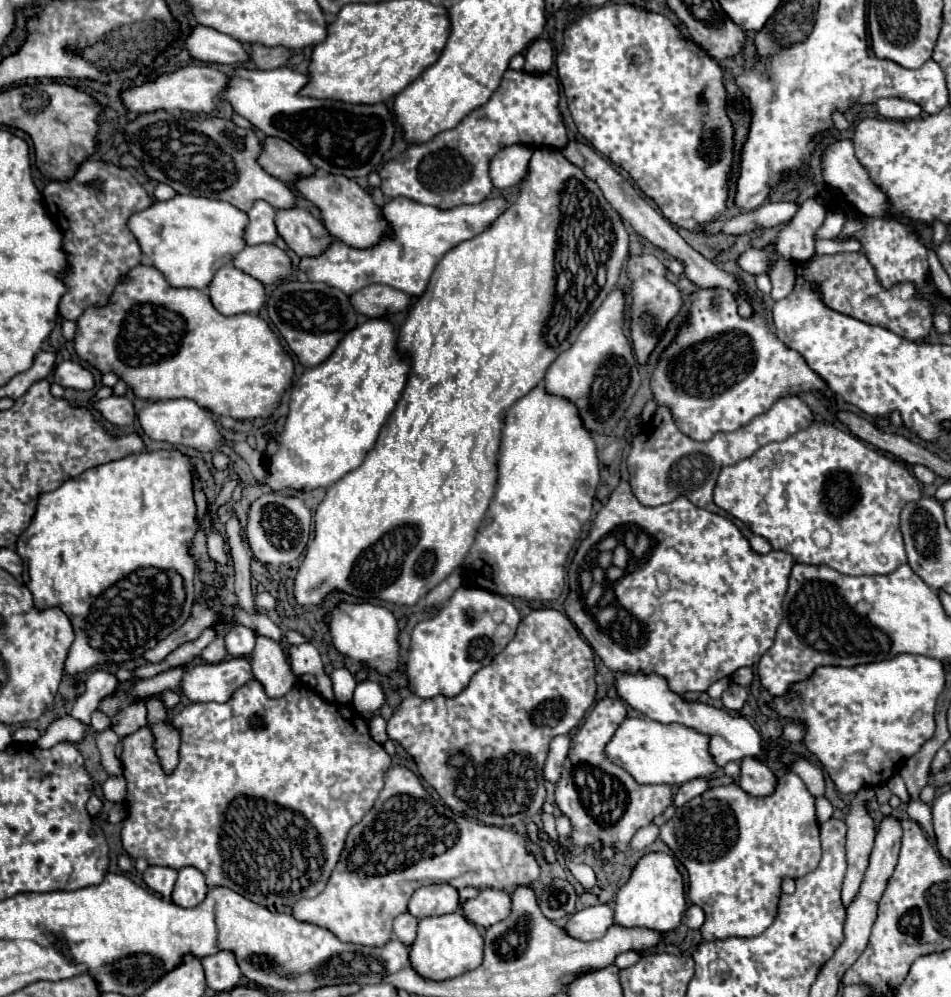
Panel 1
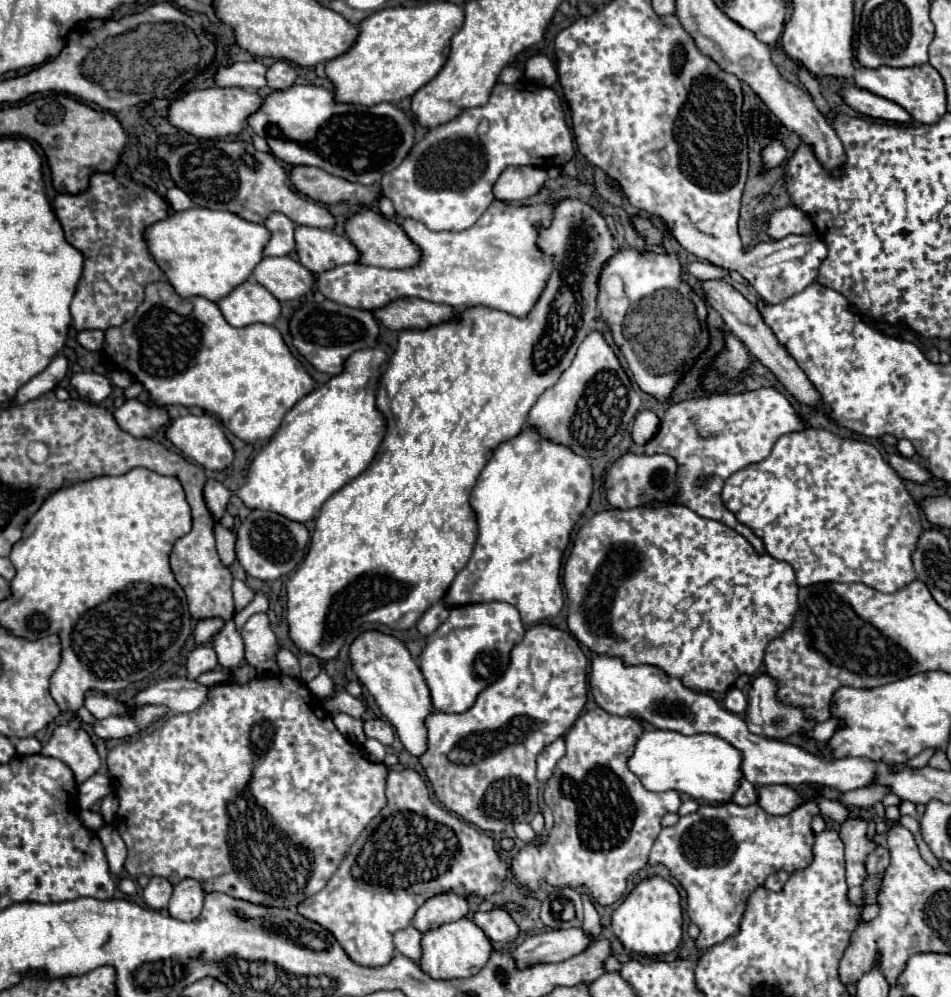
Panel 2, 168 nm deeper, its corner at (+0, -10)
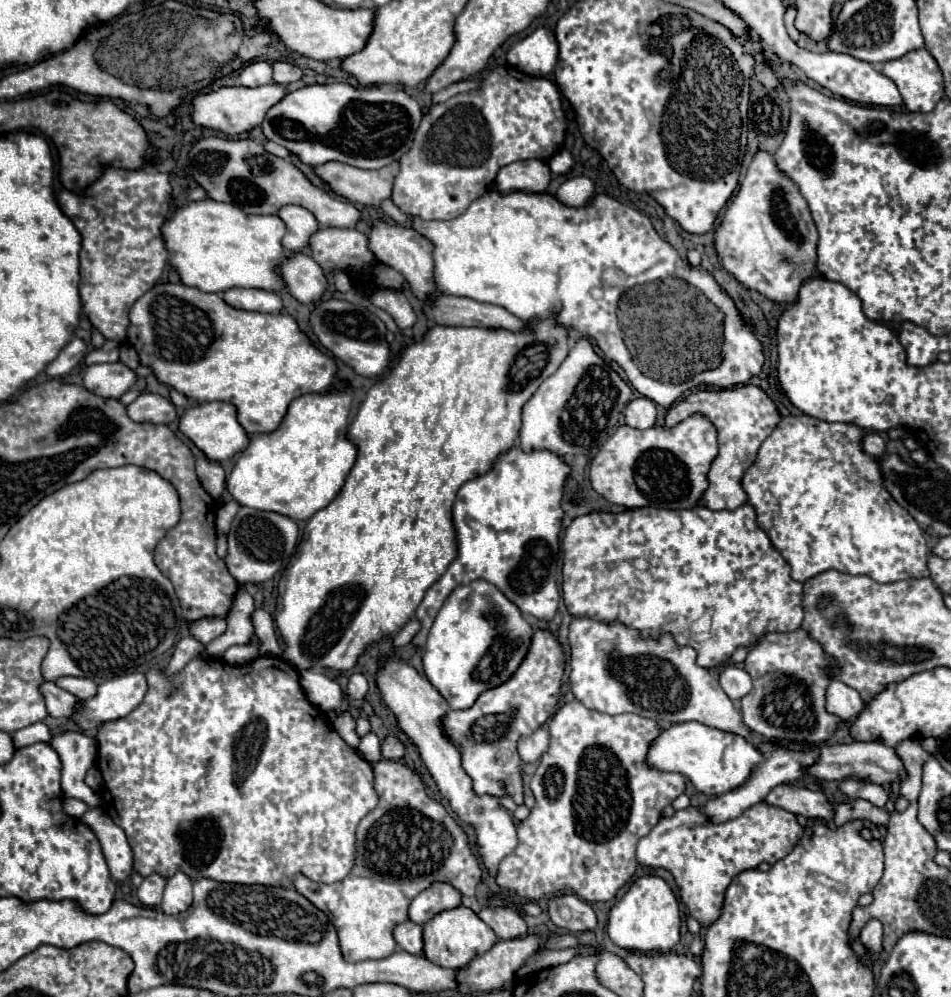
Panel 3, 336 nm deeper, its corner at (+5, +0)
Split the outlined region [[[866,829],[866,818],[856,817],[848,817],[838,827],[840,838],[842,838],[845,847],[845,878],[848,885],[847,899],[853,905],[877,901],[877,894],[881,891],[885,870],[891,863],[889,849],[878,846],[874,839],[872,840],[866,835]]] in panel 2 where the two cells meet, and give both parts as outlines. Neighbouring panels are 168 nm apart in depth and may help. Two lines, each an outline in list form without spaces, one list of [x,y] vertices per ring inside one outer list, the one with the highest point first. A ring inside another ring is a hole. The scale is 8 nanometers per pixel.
[[[852,818],[838,827],[845,847],[845,878],[848,885],[847,899],[853,905],[864,904],[864,876],[867,856],[877,847],[874,839],[866,835],[866,818]]]
[[[878,846],[867,856],[866,872],[864,876],[864,903],[877,901],[877,894],[881,891],[881,883],[885,870],[891,859],[887,847]]]

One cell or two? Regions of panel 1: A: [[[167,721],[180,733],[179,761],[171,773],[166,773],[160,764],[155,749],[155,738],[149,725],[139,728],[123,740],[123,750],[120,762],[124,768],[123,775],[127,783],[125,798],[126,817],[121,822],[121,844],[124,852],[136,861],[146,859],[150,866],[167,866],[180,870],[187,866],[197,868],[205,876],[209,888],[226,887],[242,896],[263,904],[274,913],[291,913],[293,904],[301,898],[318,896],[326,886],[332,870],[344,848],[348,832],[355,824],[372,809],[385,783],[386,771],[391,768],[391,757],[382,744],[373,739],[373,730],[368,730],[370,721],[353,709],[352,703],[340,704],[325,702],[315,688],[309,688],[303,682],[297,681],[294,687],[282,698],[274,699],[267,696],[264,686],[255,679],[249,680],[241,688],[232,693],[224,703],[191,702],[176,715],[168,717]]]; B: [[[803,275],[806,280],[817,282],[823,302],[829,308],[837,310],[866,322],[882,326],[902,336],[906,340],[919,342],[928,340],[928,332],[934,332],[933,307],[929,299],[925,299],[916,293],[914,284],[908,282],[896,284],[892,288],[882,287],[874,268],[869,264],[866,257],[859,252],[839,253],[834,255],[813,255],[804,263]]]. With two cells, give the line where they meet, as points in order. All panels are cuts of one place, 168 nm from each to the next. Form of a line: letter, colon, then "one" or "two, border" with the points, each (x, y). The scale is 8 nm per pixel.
A: one
B: one

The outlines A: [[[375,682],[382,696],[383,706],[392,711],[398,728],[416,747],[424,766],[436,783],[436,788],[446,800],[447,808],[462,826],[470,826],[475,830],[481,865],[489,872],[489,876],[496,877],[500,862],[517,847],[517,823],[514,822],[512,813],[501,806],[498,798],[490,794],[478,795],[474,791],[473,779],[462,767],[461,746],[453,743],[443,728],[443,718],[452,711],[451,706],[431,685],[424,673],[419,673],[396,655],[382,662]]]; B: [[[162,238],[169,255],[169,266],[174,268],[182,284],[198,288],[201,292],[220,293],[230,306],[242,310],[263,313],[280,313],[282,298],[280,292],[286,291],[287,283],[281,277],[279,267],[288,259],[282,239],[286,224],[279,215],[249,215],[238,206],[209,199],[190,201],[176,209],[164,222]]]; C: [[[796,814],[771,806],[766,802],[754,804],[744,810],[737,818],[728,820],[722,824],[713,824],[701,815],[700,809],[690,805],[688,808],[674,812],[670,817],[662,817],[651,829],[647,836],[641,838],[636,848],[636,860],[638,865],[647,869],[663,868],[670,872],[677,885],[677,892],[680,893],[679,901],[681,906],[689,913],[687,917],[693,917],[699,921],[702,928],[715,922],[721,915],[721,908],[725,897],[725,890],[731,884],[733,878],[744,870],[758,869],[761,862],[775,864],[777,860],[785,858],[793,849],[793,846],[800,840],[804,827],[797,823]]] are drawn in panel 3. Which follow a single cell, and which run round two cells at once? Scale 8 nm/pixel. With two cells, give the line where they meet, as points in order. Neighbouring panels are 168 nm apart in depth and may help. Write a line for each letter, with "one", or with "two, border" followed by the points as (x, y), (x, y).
A: one
B: two, border (220, 293), (230, 287), (238, 286), (255, 287), (279, 293)
C: one

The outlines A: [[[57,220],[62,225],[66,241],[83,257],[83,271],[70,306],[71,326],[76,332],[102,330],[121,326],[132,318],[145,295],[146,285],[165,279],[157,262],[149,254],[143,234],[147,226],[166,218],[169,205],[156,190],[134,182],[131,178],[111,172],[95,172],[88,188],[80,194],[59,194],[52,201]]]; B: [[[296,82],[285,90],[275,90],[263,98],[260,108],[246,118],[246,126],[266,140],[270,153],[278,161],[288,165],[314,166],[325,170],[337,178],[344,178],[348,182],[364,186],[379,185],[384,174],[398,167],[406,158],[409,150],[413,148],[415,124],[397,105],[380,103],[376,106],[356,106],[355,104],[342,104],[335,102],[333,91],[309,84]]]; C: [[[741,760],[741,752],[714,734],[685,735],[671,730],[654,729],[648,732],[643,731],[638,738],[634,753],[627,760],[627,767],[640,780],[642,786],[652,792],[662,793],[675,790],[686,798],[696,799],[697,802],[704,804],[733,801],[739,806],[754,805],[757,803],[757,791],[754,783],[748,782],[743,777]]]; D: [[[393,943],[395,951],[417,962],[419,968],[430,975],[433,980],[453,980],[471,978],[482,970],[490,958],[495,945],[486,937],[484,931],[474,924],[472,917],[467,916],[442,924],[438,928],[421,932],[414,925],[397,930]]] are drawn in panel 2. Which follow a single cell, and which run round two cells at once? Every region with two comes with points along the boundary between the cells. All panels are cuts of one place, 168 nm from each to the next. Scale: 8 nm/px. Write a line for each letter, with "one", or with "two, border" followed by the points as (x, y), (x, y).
A: one
B: one
C: two, border (743, 777), (733, 791), (731, 800)
D: two, border (423, 933), (420, 940), (420, 957), (418, 962)

